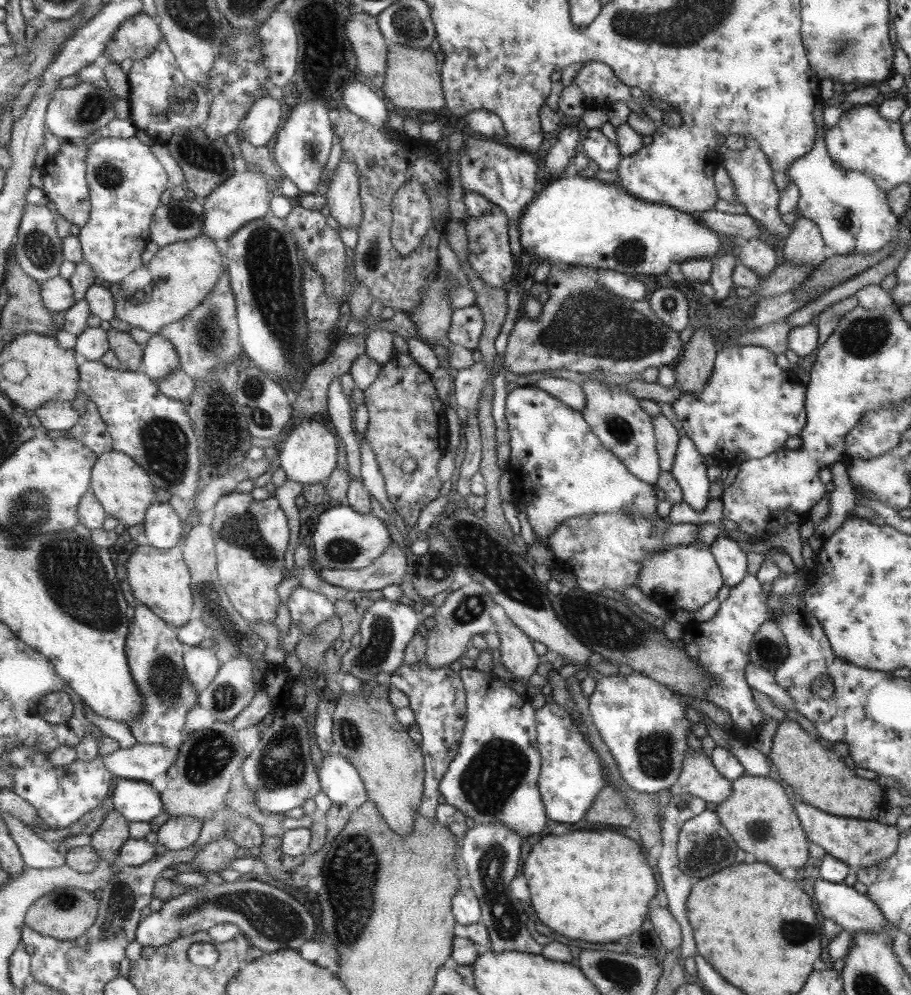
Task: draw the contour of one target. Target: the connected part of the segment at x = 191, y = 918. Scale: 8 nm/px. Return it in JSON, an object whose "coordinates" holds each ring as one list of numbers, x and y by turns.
{"coordinates":[[212,879,203,885,190,887,184,894,171,897,160,911,142,918,136,932,136,942,145,946,162,946,196,931,208,931,215,924,236,924,251,943,264,953,280,949,298,950,304,942,314,938,316,922,292,895,258,879,223,882]]}

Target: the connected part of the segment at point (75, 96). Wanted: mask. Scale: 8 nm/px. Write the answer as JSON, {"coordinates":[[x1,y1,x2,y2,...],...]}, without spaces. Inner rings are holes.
{"coordinates":[[80,82,72,88,60,88,50,103,47,117,48,132,56,135,62,144,80,144,83,139,119,118,115,102,116,92,100,88,95,83]]}

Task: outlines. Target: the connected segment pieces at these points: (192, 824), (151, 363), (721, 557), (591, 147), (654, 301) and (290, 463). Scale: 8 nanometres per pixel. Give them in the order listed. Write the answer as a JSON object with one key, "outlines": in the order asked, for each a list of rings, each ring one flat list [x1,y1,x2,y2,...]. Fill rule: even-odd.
{"outlines":[[[170,816,157,832,158,843,170,851,188,849,198,840,203,824,204,820,196,817]],[[160,333,153,334,144,346,143,363,146,374,151,375,156,383,179,368,174,345]],[[721,533,710,546,719,569,723,571,724,583,729,587,740,584,747,575,748,566,747,554,742,551,741,544]],[[600,129,588,130,582,146,584,146,583,154,592,158,600,171,613,172,619,169,622,160,619,147,612,144]],[[661,287,653,292,651,300,648,301,654,313,672,327,672,330,679,333,689,325,690,320,690,304,684,293,680,292,680,288]],[[318,418,304,421,287,435,279,452,280,468,285,471,286,480,293,480,303,486,315,485,328,480,336,470,336,454,338,454,338,440,326,428,326,424,318,424]]]}

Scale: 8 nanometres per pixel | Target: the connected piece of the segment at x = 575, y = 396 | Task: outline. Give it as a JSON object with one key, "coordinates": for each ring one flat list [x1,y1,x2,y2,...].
{"coordinates":[[544,375,542,379,535,383,535,386,548,394,554,395,574,410,582,412,587,408,587,394,582,386,579,386,576,382,558,376]]}

